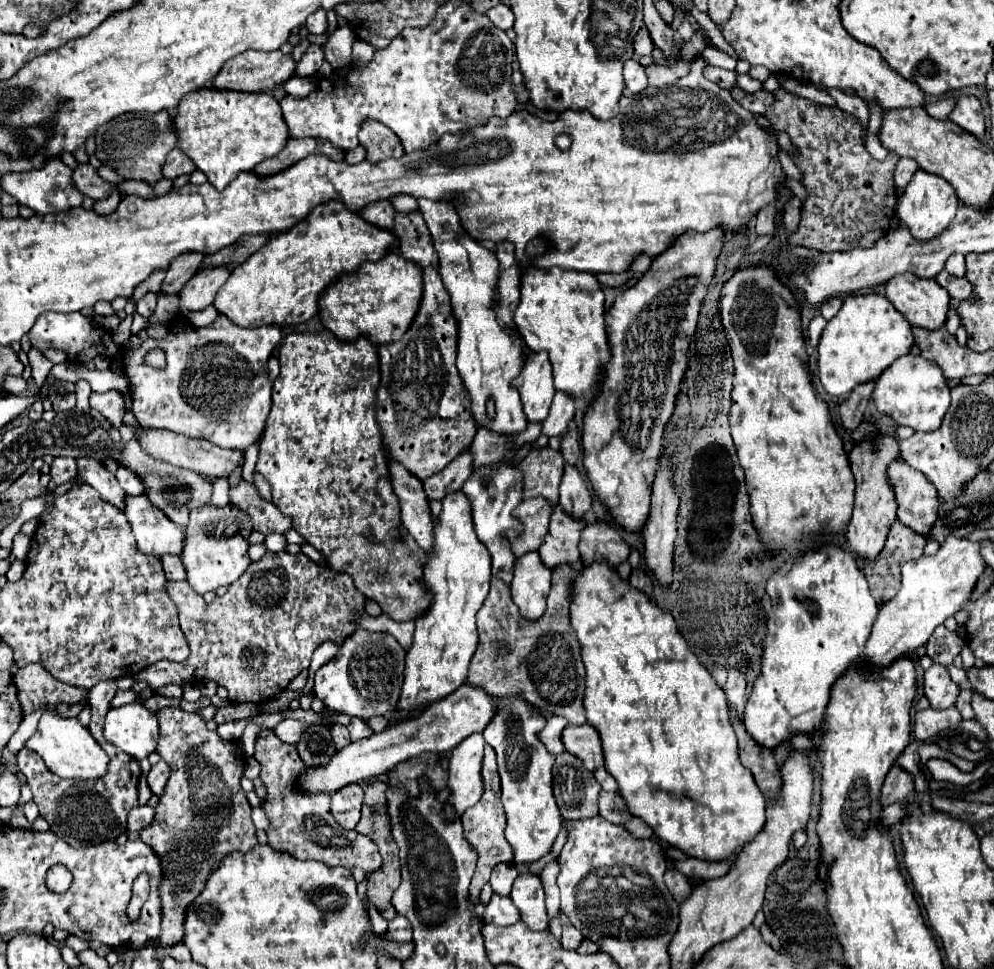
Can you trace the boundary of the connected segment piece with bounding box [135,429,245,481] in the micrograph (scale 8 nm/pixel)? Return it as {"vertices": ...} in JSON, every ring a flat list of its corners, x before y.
{"vertices":[[147,429,147,431,143,431,143,435,135,433,135,437,143,445,143,449,147,449,147,453,151,453,151,457,171,461,171,465,191,469,203,477,211,477,213,481,219,477,229,477,237,467,243,467,243,463,245,463,243,451,223,449,223,447,217,447,217,445,205,441,205,439,191,439,191,437,171,433,171,431,161,431,161,429]]}

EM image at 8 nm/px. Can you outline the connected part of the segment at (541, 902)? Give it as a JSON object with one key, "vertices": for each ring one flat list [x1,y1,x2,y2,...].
{"vertices":[[521,873,515,879,511,901,519,909,521,921,527,923,533,931,543,931,549,925,547,909,545,909,545,893,539,875,535,873]]}

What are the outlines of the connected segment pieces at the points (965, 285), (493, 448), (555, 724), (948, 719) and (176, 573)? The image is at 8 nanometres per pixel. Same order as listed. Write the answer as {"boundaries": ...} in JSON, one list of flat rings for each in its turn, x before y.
{"boundaries":[[[941,271,941,273,935,277,935,281,937,281,941,287,945,287,945,289,949,291,949,295,951,295,953,299,957,299,957,301,967,299,969,293,973,291,973,287,971,287,969,281,961,279,961,277,953,277,953,275,949,275,947,271]],[[527,423,525,431,521,431,515,437,491,433,491,429,479,427,477,435,473,439,473,445,471,445,473,471,501,461,509,451,521,449,525,443,533,443,539,435,541,435,541,423]],[[549,717,547,723,545,723,545,727,539,731,539,741,553,755,565,751,563,741,561,741,561,731,563,731,565,725,567,725,567,719,563,719,563,717]],[[931,707,929,709,923,709,915,715,915,727,913,727,913,733,917,737,917,741,923,741,931,735,937,735,945,729,951,729,951,727,957,727,961,723,961,715,955,707,951,709,945,709,945,711,933,711]],[[167,555,167,557,161,557,161,563,163,563,163,569,165,569,169,581,185,581,187,579,187,571,183,567,181,557]]]}

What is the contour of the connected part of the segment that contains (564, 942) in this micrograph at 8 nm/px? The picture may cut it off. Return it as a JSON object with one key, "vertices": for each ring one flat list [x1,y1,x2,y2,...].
{"vertices":[[569,921,563,927,563,935,561,935,561,947,563,949,577,949,579,943,583,941,583,935,579,933,579,929,575,929]]}

